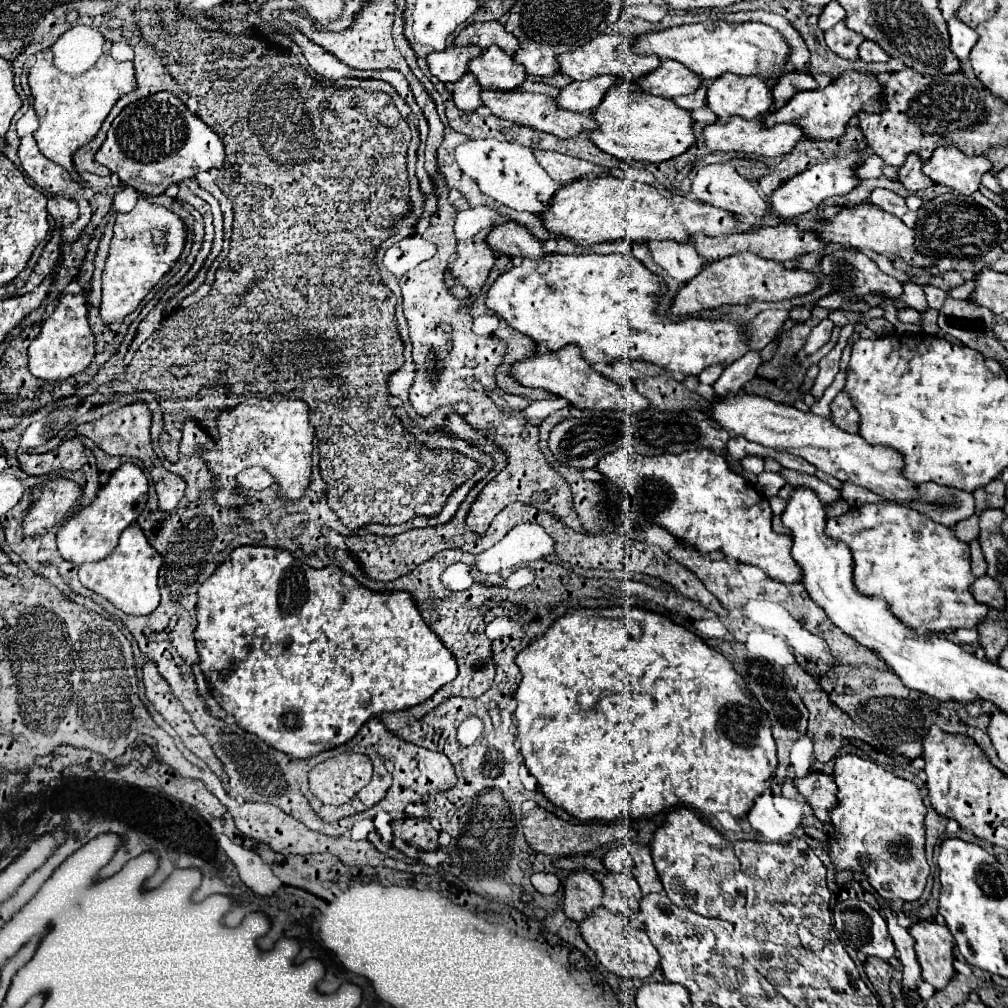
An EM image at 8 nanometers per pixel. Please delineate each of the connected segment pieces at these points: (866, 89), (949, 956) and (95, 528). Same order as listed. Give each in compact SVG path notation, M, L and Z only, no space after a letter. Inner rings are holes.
M844 72L840 78L830 82L826 88L800 92L784 106L784 110L794 114L792 124L800 124L800 128L804 128L804 136L810 140L840 138L852 116L856 116L858 112L874 114L874 112L880 112L880 108L882 108L880 84L876 82L874 76L866 76L858 72Z
M920 920L910 928L916 940L916 956L922 968L922 978L936 990L942 990L954 974L954 938L944 924L936 920Z
M122 464L108 480L106 486L98 492L96 500L82 508L78 514L74 514L64 526L60 526L56 540L58 550L64 556L64 560L82 566L86 562L98 562L106 556L110 556L118 544L118 538L124 528L136 522L140 512L144 510L148 500L148 480L144 472L136 464Z

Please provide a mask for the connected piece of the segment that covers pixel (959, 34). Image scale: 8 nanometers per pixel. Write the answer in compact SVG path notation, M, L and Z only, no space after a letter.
M956 14L948 18L948 32L950 32L950 48L960 58L960 62L966 62L970 56L970 50L974 48L978 34L974 28L968 28Z

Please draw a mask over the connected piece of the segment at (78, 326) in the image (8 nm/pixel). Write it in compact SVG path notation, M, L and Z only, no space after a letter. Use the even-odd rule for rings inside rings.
M88 286L76 296L66 294L58 306L54 308L52 316L42 324L40 334L28 346L28 368L36 378L42 380L66 380L70 376L80 374L94 358L94 334L88 326Z

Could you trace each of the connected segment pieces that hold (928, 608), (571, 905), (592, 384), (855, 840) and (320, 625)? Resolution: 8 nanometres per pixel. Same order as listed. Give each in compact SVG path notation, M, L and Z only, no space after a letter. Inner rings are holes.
M880 502L850 508L846 514L826 520L826 534L848 544L854 558L856 590L864 596L886 600L890 612L910 628L926 628L928 632L954 632L958 628L974 628L988 614L988 606L978 604L970 594L970 584L974 582L970 572L970 546L958 540L952 528L942 526L908 506Z
M574 872L564 882L564 914L580 922L602 906L602 884L590 872Z
M568 344L556 352L536 354L528 360L520 360L512 364L512 378L530 388L544 388L550 394L566 398L576 408L590 410L624 410L624 412L640 412L648 406L648 400L640 396L634 388L622 388L606 376L598 374L580 354L580 348Z
M842 754L836 758L834 782L838 786L838 794L836 794L838 806L830 814L830 820L834 824L830 856L838 868L836 882L846 884L850 880L850 874L860 872L860 874L868 874L870 884L886 900L892 900L892 898L902 898L908 902L918 900L930 874L930 868L924 856L926 806L922 796L918 794L918 786L910 780L898 778L896 774L884 770L876 762L858 758L854 754Z
M238 546L236 550L232 550L230 556L224 560L224 564L214 572L214 576L208 578L198 588L196 620L198 620L198 626L196 626L194 638L196 638L196 648L200 654L200 668L208 680L212 696L216 696L218 704L236 718L240 728L256 734L262 742L288 754L290 758L310 758L328 748L346 744L362 728L362 724L370 720L372 716L378 716L382 712L398 712L398 710L406 710L416 704L422 704L436 690L440 690L444 684L452 682L458 676L458 664L454 654L426 626L426 622L422 620L408 592L372 592L360 586L350 574L342 572L334 564L316 570L306 564L300 564L288 550L280 550L280 548Z

